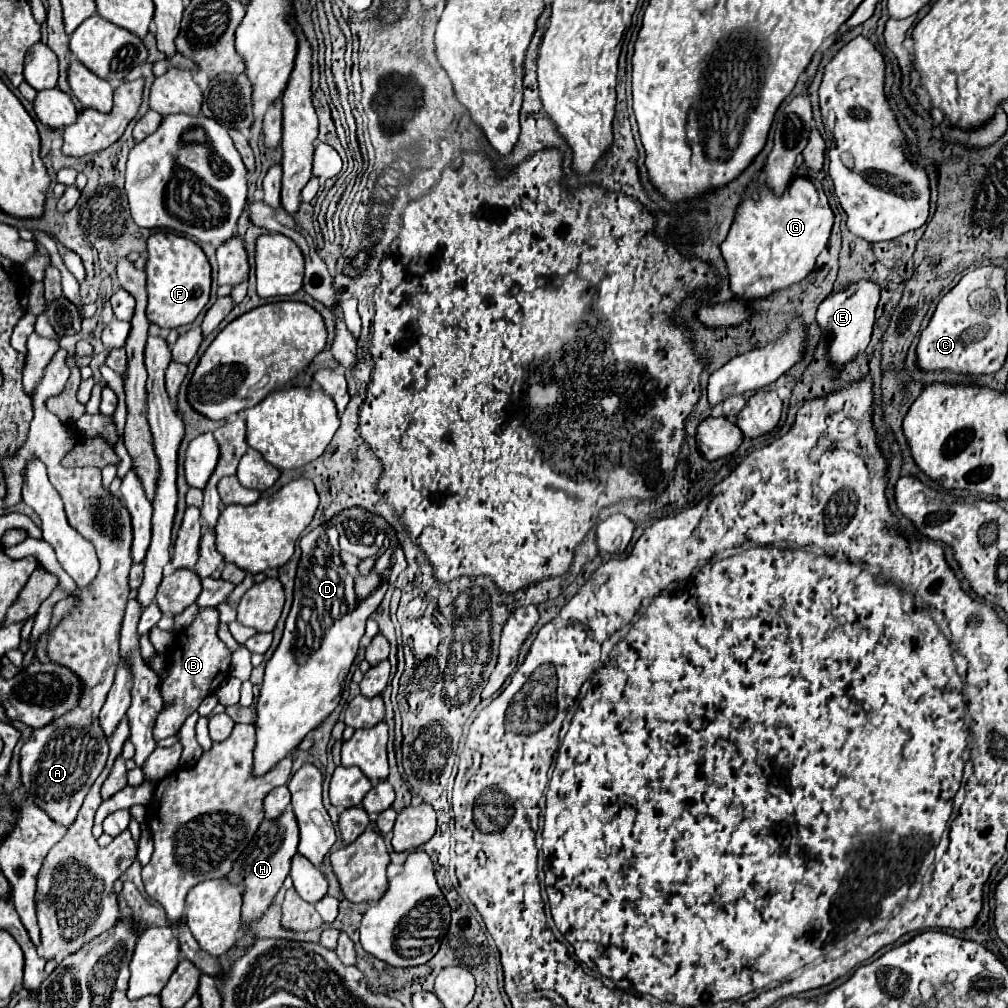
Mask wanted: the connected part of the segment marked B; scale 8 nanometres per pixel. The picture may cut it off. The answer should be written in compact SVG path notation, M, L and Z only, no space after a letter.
M201 608L193 624L187 626L169 648L169 664L167 664L169 676L167 680L161 682L161 696L167 702L167 706L163 708L163 712L155 722L153 728L155 742L177 734L185 718L197 710L201 700L229 676L231 652L219 640L217 628L219 628L219 612L215 612L213 608Z

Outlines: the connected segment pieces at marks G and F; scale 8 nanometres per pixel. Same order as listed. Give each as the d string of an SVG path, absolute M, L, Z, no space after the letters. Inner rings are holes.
M797 174L781 196L769 192L765 184L749 184L731 230L721 244L733 298L729 302L701 304L697 312L699 322L709 328L737 326L755 314L749 310L753 300L769 298L771 294L807 278L815 268L817 256L827 246L831 226L833 212L821 184L813 184Z
M155 232L147 238L147 318L159 328L179 328L191 324L203 306L209 302L211 292L211 266L203 250L189 238Z

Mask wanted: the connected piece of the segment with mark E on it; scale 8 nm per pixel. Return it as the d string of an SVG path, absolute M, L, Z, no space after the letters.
M859 280L857 284L851 284L849 288L841 290L839 294L827 296L821 302L821 306L817 310L817 324L829 338L827 356L829 356L831 380L839 380L843 368L847 364L851 364L869 346L877 302L879 302L879 286L869 280Z

